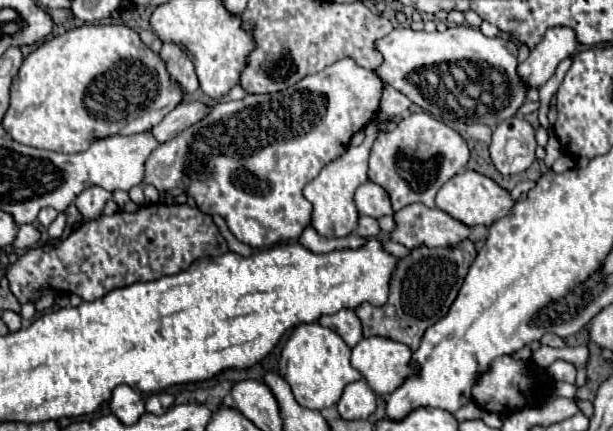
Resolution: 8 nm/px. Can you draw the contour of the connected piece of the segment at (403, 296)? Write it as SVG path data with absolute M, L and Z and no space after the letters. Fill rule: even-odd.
M462 240L450 248L428 248L428 246L412 248L408 256L398 260L396 270L392 272L388 302L382 308L372 306L368 302L354 308L354 312L362 322L364 336L366 338L384 336L390 340L404 342L412 350L416 350L420 346L424 330L436 324L440 318L444 318L444 314L456 300L456 294L474 258L476 258L476 246L472 240ZM386 310L394 310L394 314L386 316Z

